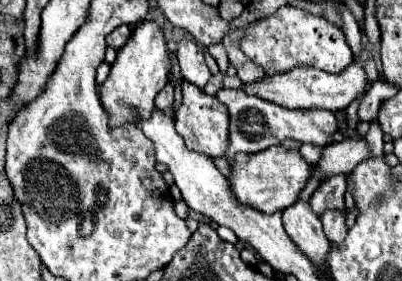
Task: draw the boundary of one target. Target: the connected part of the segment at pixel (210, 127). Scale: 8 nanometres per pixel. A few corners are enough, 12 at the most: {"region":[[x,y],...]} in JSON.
{"region":[[183,82],[175,128],[191,150],[223,156],[227,106]]}

